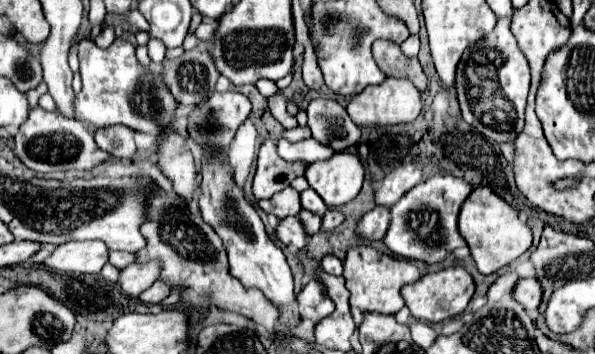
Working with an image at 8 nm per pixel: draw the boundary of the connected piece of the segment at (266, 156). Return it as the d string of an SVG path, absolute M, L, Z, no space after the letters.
M266 140L258 150L258 168L254 176L256 200L270 198L272 194L290 186L296 176L304 176L308 162L288 162L278 156L276 140Z

